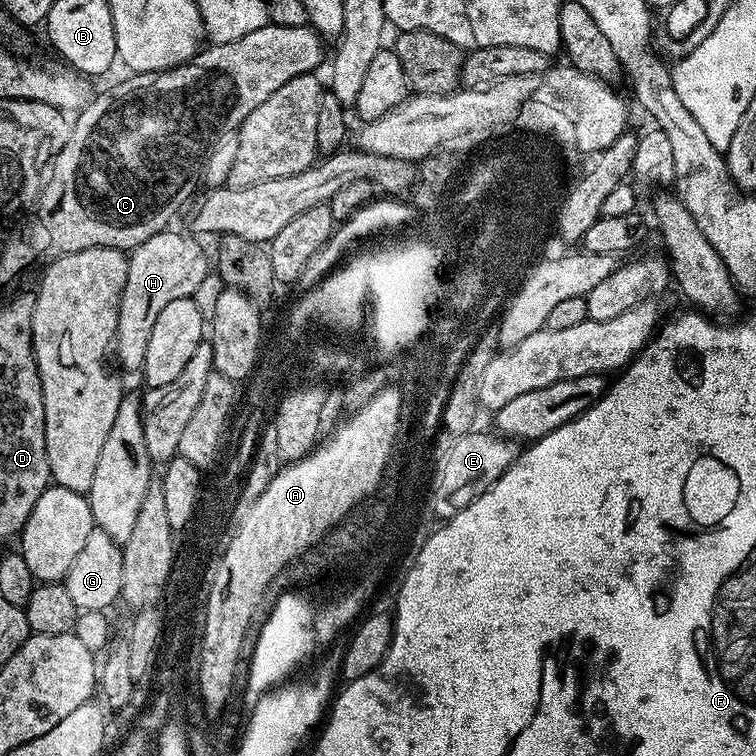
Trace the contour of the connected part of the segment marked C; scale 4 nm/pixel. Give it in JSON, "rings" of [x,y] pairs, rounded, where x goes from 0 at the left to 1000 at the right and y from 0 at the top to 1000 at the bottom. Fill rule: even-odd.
{"rings":[[[356,29],[352,34],[347,34],[347,40],[336,40],[320,50],[313,50],[310,56],[276,57],[274,61],[266,62],[253,79],[247,79],[245,85],[238,85],[233,90],[222,90],[217,95],[181,95],[171,99],[168,102],[171,106],[164,106],[160,111],[140,118],[134,127],[123,126],[116,136],[106,144],[99,157],[94,160],[90,181],[79,202],[67,208],[69,229],[65,233],[62,229],[50,261],[50,280],[58,284],[58,296],[62,298],[66,315],[69,315],[69,331],[74,331],[81,339],[120,328],[173,331],[188,320],[193,320],[193,315],[204,315],[204,310],[218,306],[226,298],[222,295],[231,288],[233,279],[242,272],[243,263],[258,251],[259,243],[254,237],[258,233],[261,237],[270,212],[280,200],[280,192],[286,189],[291,176],[316,171],[317,163],[336,144],[347,140],[347,135],[352,135],[352,130],[357,130],[357,124],[362,124],[362,119],[368,119],[381,107],[413,97],[411,94],[418,91],[429,77],[429,58],[427,49],[423,49],[411,33],[381,36]]]}

